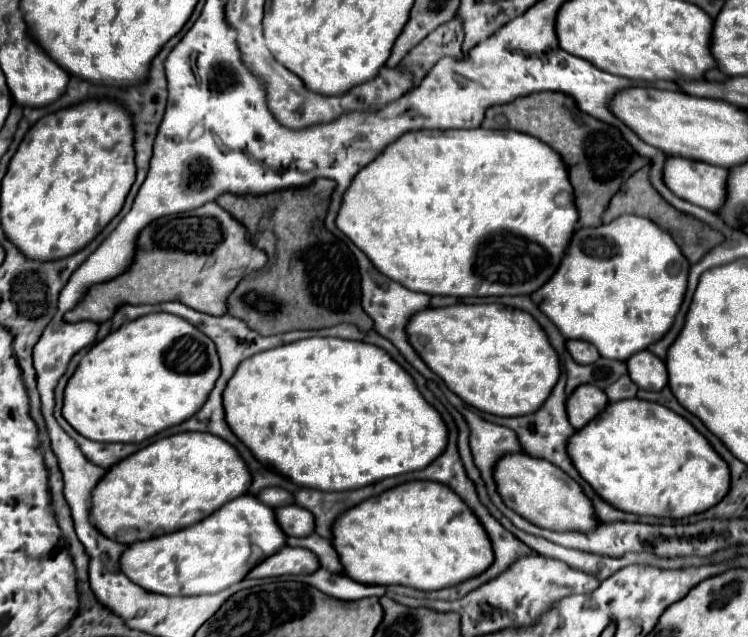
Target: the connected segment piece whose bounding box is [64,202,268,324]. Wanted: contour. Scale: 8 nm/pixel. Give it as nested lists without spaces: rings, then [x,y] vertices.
[[[216,202],[178,216],[164,216],[140,230],[130,268],[120,276],[88,288],[80,304],[64,314],[66,322],[106,322],[124,304],[160,304],[178,300],[210,316],[226,314],[226,298],[240,282],[240,272],[254,272],[266,264],[266,254],[246,238],[246,228]]]

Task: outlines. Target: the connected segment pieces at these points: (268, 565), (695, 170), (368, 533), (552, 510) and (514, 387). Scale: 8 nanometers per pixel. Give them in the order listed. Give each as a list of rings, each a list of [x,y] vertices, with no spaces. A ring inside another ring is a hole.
[[[284,546],[280,552],[260,562],[248,578],[274,578],[274,576],[290,576],[290,574],[312,574],[318,568],[316,556],[304,548]]]
[[[668,156],[664,164],[664,184],[696,206],[716,212],[726,198],[726,168],[712,168],[712,164],[700,164],[696,160],[680,160],[680,156]]]
[[[412,480],[394,486],[344,510],[332,524],[332,546],[344,564],[344,574],[360,584],[402,584],[418,590],[438,590],[456,586],[492,564],[488,534],[474,512],[448,486],[430,480]]]
[[[524,452],[504,454],[504,458],[500,458],[494,466],[494,482],[496,482],[498,494],[502,496],[504,504],[540,528],[588,532],[590,528],[594,528],[598,524],[592,502],[584,496],[582,488],[570,476],[564,476],[564,472],[560,472],[560,468],[556,468],[554,464],[548,464],[548,460],[536,460]]]
[[[454,304],[424,308],[406,326],[408,342],[466,404],[496,416],[536,412],[560,376],[558,354],[540,324],[524,310],[502,304]]]

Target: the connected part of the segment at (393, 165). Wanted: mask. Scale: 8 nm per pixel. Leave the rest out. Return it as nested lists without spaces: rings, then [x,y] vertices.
[[[472,128],[472,130],[420,130],[420,132],[406,132],[406,136],[400,136],[396,144],[388,144],[390,148],[384,148],[372,164],[366,164],[362,168],[348,190],[342,196],[342,206],[336,216],[336,228],[344,232],[376,266],[378,272],[384,276],[400,282],[408,290],[424,292],[424,294],[440,294],[440,296],[526,296],[538,290],[548,278],[556,272],[564,248],[570,240],[570,234],[576,226],[576,206],[572,200],[572,190],[562,192],[560,188],[572,188],[568,180],[568,170],[562,162],[562,158],[546,144],[536,140],[534,136],[516,132],[516,130],[484,130],[484,128]]]

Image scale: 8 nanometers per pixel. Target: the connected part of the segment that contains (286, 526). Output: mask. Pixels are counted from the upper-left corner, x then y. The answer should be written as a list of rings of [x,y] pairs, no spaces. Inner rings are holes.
[[[280,506],[274,516],[286,536],[308,536],[314,532],[314,516],[300,506]]]

